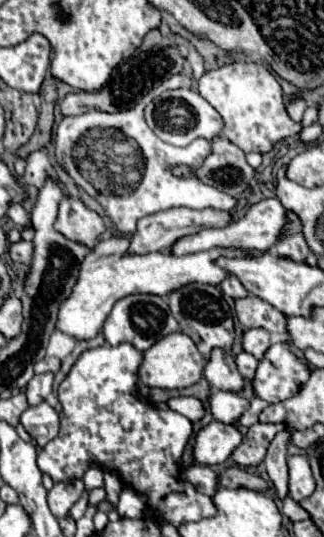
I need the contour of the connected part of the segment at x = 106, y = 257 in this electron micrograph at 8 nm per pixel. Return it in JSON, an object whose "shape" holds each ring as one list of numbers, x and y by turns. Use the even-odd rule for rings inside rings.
{"shape":[[113,236,99,242,87,258,83,258,79,266,79,278,69,294,67,300,59,304,57,324,55,328,77,338,77,340,91,340,95,338,107,314,115,306,119,298,129,294,157,294,167,296,171,290,179,290,179,286,187,286,191,282,219,286,229,274,215,264,219,256,249,256,245,250,205,250,185,256,175,256,169,250,161,250,155,254,127,254,129,238,127,236]]}

